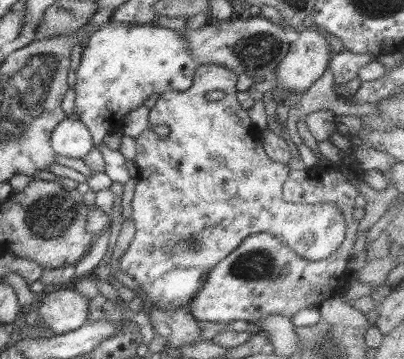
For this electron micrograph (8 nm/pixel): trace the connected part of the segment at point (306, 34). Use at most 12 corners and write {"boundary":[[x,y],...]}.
{"boundary":[[302,26],[275,69],[276,89],[306,92],[328,69],[318,26]]}

